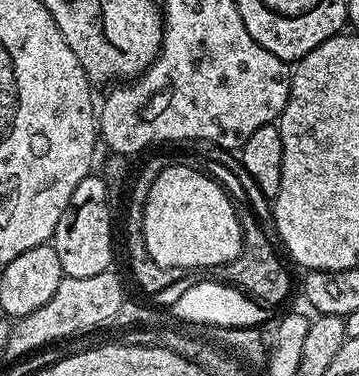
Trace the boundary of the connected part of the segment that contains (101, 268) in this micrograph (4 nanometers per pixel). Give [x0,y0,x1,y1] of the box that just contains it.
[51,175,113,278]

